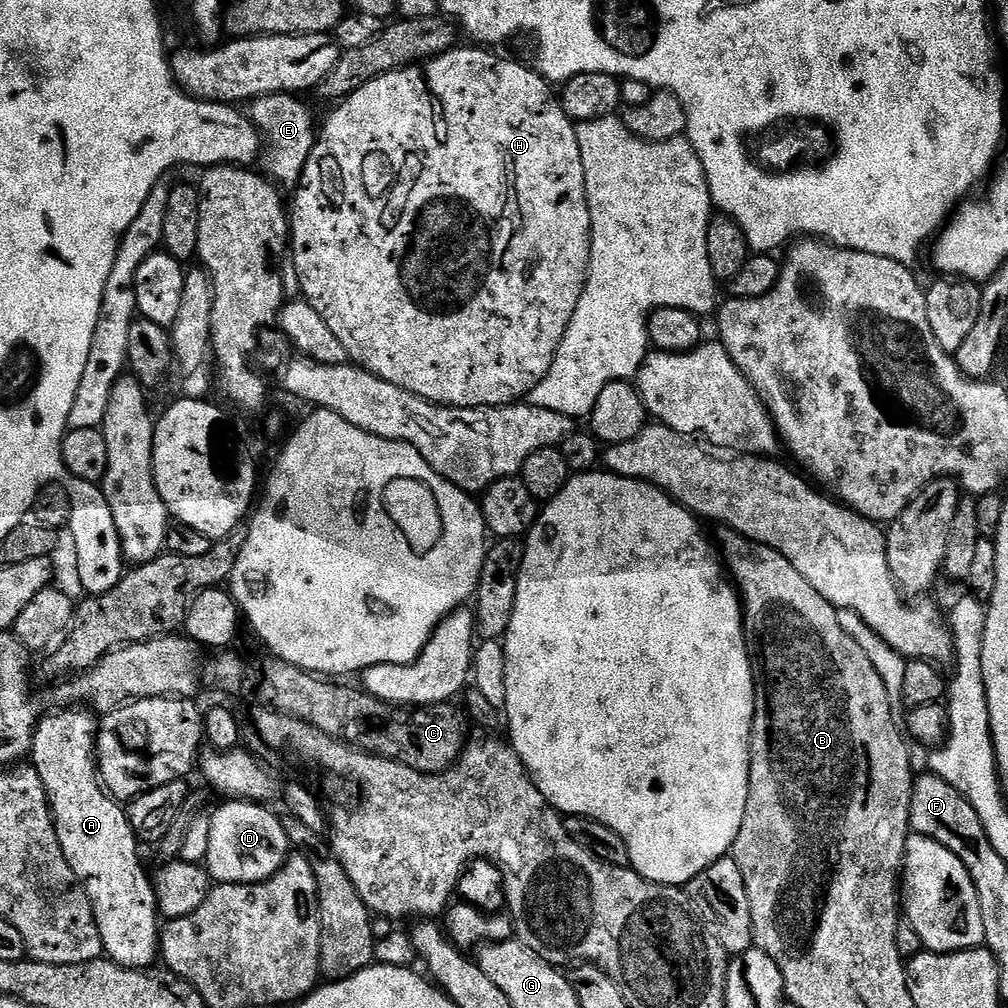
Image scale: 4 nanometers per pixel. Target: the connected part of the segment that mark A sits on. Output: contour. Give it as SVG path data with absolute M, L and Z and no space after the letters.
M64 706L59 710L61 712L39 717L36 731L32 733L30 749L31 767L35 768L42 778L42 786L48 795L54 830L58 834L58 846L62 846L62 854L66 862L70 862L70 870L74 870L90 898L94 922L102 938L103 955L123 968L146 968L155 965L160 951L162 931L156 890L152 887L150 872L144 869L144 864L140 861L142 844L136 839L130 826L127 811L108 795L98 779L94 755L98 731L97 717L84 706Z

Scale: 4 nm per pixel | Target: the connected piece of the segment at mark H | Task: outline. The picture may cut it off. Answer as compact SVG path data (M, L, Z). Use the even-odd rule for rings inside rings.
M457 46L457 47L454 47L454 48L451 48L451 50L450 50L450 51L448 51L448 52L447 52L447 53L446 53L446 54L442 54L442 55L441 55L441 56L439 56L439 57L438 57L438 58L434 58L434 59L433 59L433 60L425 60L425 61L424 61L424 63L422 63L422 64L414 64L414 65L412 65L412 67L410 67L410 68L402 68L402 69L400 69L400 71L398 71L398 72L391 72L391 73L390 73L390 74L382 74L382 75L381 75L381 76L379 76L379 77L378 77L378 78L374 78L374 79L373 79L373 80L371 80L371 81L370 81L370 82L366 82L366 83L365 83L365 84L363 84L363 86L362 86L362 87L361 87L361 88L360 88L360 89L358 89L358 90L357 90L357 91L356 91L356 92L355 92L355 93L354 93L354 94L350 94L350 95L349 95L349 96L347 96L347 97L346 97L346 98L345 98L345 100L342 100L342 101L339 101L339 103L337 103L337 104L336 104L336 105L335 105L335 107L333 107L333 108L336 108L336 109L334 109L334 110L333 110L333 112L332 112L332 113L330 113L330 114L329 114L329 116L328 116L328 121L326 121L326 122L325 122L325 124L324 124L324 121L323 121L323 124L322 124L322 127L321 127L321 128L320 128L320 129L319 129L319 132L318 132L318 135L317 135L317 137L316 137L316 145L315 145L315 146L314 146L314 150L313 150L313 151L312 151L312 153L311 153L311 154L310 154L310 158L309 158L309 159L308 159L308 161L307 161L307 162L306 162L306 166L305 166L305 167L304 167L304 177L303 177L303 178L301 178L301 180L300 180L300 183L299 183L299 185L298 185L298 187L297 187L297 188L296 188L296 189L295 189L295 192L294 192L294 195L296 195L296 197L294 197L294 198L293 198L293 200L290 200L290 256L291 256L291 252L292 252L292 264L293 264L293 266L294 266L294 267L296 267L296 276L297 276L297 278L298 278L298 279L300 279L300 288L301 288L301 290L302 290L302 291L304 291L304 292L301 292L301 293L302 293L302 296L303 296L303 299L305 299L305 300L307 300L307 301L308 301L308 304L309 304L309 305L310 305L310 306L314 306L314 310L318 310L318 314L322 314L322 322L326 322L326 326L330 326L330 330L334 330L334 338L338 338L338 342L342 342L342 346L343 346L343 347L344 347L344 349L346 349L346 351L348 351L348 358L349 358L349 361L351 361L351 363L353 363L353 364L355 364L355 365L357 365L357 366L359 366L359 367L362 367L362 368L365 368L365 369L366 369L366 371L367 371L367 372L369 372L369 373L370 373L370 374L374 374L374 375L375 375L375 376L377 376L377 377L378 377L378 378L382 378L382 379L383 379L383 380L385 380L385 381L386 381L386 382L394 382L394 386L398 386L398 387L399 387L399 388L404 388L404 389L406 389L406 391L408 391L408 392L409 392L409 393L410 393L410 394L414 394L414 395L415 395L415 396L421 396L421 398L422 398L422 399L423 399L423 400L428 400L428 401L430 401L430 402L431 402L431 403L432 403L432 404L445 404L445 406L447 406L447 408L499 408L499 407L501 407L501 406L503 406L503 405L505 405L505 404L515 404L515 403L517 403L517 402L520 402L520 401L523 401L523 400L524 400L524 399L525 399L525 397L527 397L527 395L528 395L528 393L529 393L529 392L532 392L532 391L533 391L533 390L534 390L534 386L538 386L538 382L542 382L542 378L543 378L543 377L544 377L544 376L545 376L545 374L546 374L546 373L547 373L547 372L548 372L548 371L549 371L549 370L550 370L550 366L551 366L551 365L552 365L552 363L553 363L553 362L554 362L554 358L555 358L555 357L556 357L556 355L557 355L557 354L558 354L558 346L559 346L559 345L560 345L560 343L561 343L561 342L562 342L562 338L563 338L563 337L564 337L564 335L565 335L565 334L566 334L566 330L567 330L567 329L568 329L568 327L569 327L569 326L570 326L570 320L571 320L571 319L572 319L572 318L574 318L574 310L578 310L578 300L579 300L579 299L580 299L580 298L582 298L582 290L583 290L583 289L584 289L584 287L585 287L585 286L586 286L586 282L587 282L587 281L588 281L588 267L589 267L589 266L590 266L590 250L591 250L591 249L592 249L592 219L591 219L591 218L590 218L590 210L589 210L589 209L588 209L588 191L587 191L587 190L586 190L586 174L585 174L585 173L584 173L584 171L583 171L583 170L582 170L582 150L578 150L578 134L577 134L577 133L576 133L576 124L575 124L575 123L574 123L574 121L572 121L572 120L571 120L571 119L570 119L570 118L569 118L569 117L568 117L568 116L567 116L567 114L565 114L565 112L564 112L564 107L563 107L563 106L561 106L561 104L560 104L560 101L559 101L559 99L558 99L558 96L557 96L557 93L556 93L556 92L555 92L555 91L554 91L554 88L553 88L553 85L551 85L551 84L549 84L549 83L548 83L548 81L547 81L547 80L545 80L545 79L544 79L544 77L543 77L543 76L541 76L541 75L540 75L540 73L539 73L539 72L537 72L537 71L536 71L536 69L535 69L535 67L532 67L532 66L529 66L529 65L528 65L528 68L527 68L527 66L526 66L526 65L524 65L524 64L515 64L515 62L514 62L514 61L512 61L512 60L503 60L503 58L502 58L502 57L500 57L500 56L495 56L495 54L494 54L494 53L492 53L492 52L495 52L495 51L492 51L492 50L485 50L485 49L484 49L484 48L483 48L483 47L480 47L480 46L468 46L468 47L472 47L472 48L463 48L463 46Z

